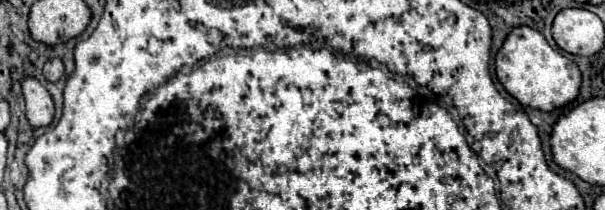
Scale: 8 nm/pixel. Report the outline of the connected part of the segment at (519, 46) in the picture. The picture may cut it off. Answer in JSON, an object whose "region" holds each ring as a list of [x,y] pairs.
{"region":[[[516,26],[506,36],[502,48],[496,54],[496,78],[500,80],[504,90],[522,106],[538,108],[542,112],[552,112],[554,108],[566,106],[578,96],[580,88],[578,66],[570,58],[554,50],[546,42],[546,38],[530,26]]]}

